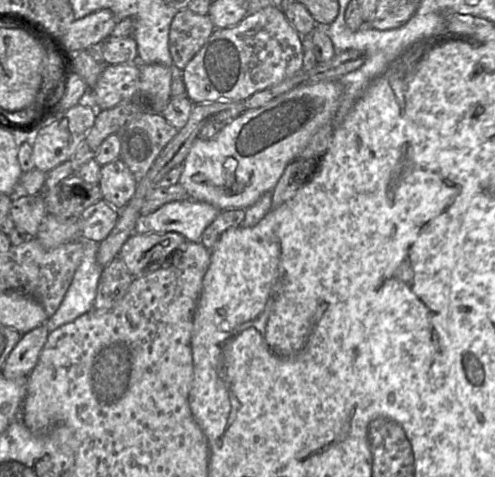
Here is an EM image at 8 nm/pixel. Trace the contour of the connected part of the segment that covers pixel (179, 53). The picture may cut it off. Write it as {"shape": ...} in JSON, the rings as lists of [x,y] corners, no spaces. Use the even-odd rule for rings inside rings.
{"shape":[[[188,8],[176,13],[170,25],[169,52],[181,71],[207,42],[215,30],[209,15],[199,15]]]}

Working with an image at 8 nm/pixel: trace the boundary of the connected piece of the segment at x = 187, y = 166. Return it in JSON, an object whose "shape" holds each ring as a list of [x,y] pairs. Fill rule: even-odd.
{"shape":[[[321,81],[303,84],[260,108],[245,110],[237,118],[226,123],[216,138],[195,139],[183,162],[178,183],[188,192],[191,200],[211,204],[220,211],[236,208],[245,210],[256,203],[263,194],[275,188],[286,167],[301,155],[315,133],[332,122],[341,96],[342,87],[339,81]]]}

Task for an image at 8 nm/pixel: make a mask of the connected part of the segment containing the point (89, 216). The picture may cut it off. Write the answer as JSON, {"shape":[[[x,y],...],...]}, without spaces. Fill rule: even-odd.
{"shape":[[[103,199],[85,209],[77,218],[81,230],[81,239],[100,242],[114,229],[118,210]]]}

